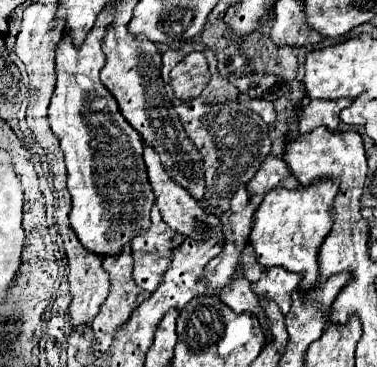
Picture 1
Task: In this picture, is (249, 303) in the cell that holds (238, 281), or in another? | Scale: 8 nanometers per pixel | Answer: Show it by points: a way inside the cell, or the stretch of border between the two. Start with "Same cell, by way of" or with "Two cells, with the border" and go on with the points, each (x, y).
Same cell, by way of (240, 299)

